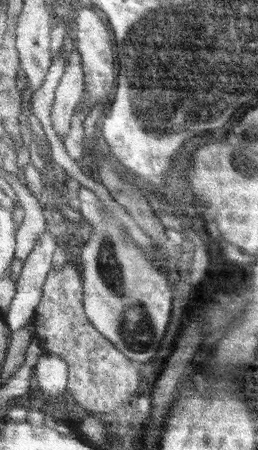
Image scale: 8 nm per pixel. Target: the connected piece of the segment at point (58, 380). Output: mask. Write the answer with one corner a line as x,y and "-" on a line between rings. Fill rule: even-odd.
41,351
40,361
36,366
38,384
47,396
62,398
70,383
69,363
51,351

